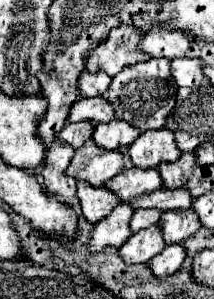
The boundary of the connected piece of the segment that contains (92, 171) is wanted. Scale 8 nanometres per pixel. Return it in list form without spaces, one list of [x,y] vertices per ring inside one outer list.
[[[88,139],[80,149],[76,149],[66,173],[76,181],[88,181],[92,187],[104,187],[122,169],[124,159],[120,151],[102,149]]]

